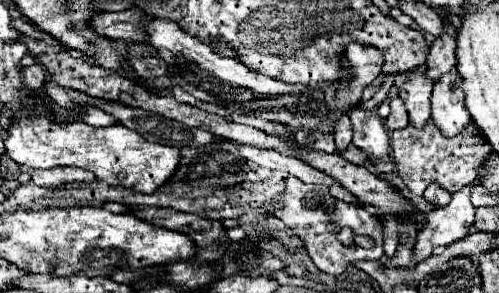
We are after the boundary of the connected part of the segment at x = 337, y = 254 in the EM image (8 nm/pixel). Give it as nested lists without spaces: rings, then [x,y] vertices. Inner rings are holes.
[[[289,175],[287,177],[287,189],[281,195],[281,199],[277,199],[283,209],[271,211],[275,217],[279,217],[287,227],[291,227],[305,243],[313,263],[331,275],[341,275],[353,261],[365,259],[365,261],[377,261],[383,257],[383,225],[377,217],[369,215],[363,207],[359,205],[349,205],[343,201],[337,201],[329,195],[329,187],[327,185],[307,185],[303,181],[299,181],[297,177]],[[341,227],[351,227],[353,235],[367,235],[375,241],[373,249],[363,249],[363,247],[355,247],[355,245],[343,245],[337,239],[337,231]]]

